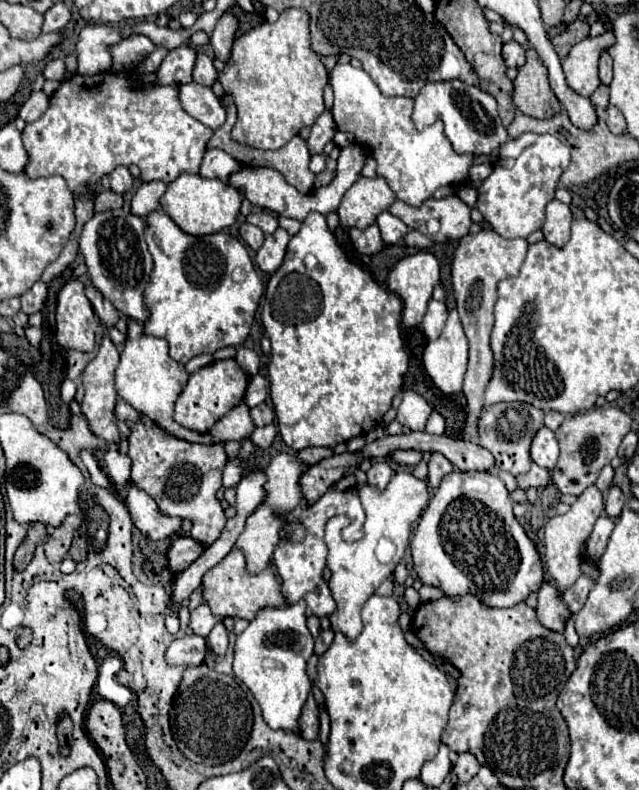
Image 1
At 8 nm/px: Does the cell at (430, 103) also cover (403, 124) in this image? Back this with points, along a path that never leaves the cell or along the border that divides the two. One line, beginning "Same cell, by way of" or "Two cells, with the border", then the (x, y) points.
Two cells, with the border (414, 98), (415, 106), (412, 118), (417, 129), (423, 130), (425, 127), (433, 125), (438, 118), (441, 118), (444, 123), (445, 135), (449, 139)

